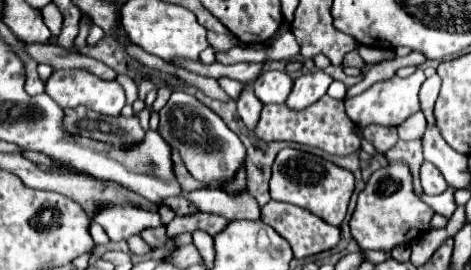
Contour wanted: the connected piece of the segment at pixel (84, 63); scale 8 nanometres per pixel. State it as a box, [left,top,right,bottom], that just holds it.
[26,43,116,79]

